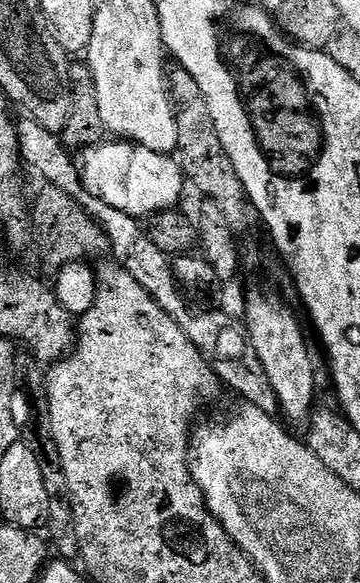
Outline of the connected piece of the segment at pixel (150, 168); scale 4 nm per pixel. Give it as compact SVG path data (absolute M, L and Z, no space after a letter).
M112 141L116 142L93 144L83 151L82 177L85 189L94 197L101 198L106 205L128 213L137 220L179 207L176 205L184 194L186 171L175 157L151 151L133 141Z

